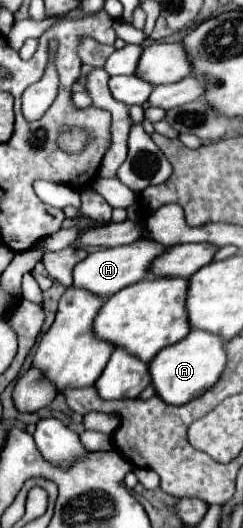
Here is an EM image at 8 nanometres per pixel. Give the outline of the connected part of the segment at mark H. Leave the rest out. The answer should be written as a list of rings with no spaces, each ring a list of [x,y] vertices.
[[[139,238],[131,244],[117,246],[117,248],[97,250],[75,266],[75,270],[73,270],[75,286],[85,288],[97,296],[113,296],[121,288],[143,280],[151,272],[151,258],[157,258],[159,254],[163,254],[163,250],[167,250],[167,248],[159,246],[159,242],[149,240],[149,238]]]

